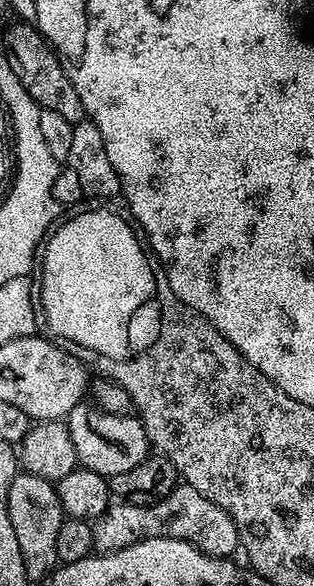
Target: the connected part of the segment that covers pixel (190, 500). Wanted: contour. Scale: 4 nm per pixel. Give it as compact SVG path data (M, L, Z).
M179 485L163 497L155 499L152 503L136 505L135 503L123 503L121 501L111 502L110 508L99 519L93 520L94 528L94 550L98 553L107 551L119 551L133 543L139 543L142 539L179 539L188 541L196 549L200 549L205 555L211 555L213 559L224 559L233 556L239 550L238 530L232 521L232 517L220 505L208 501L204 493L196 493L196 489Z

